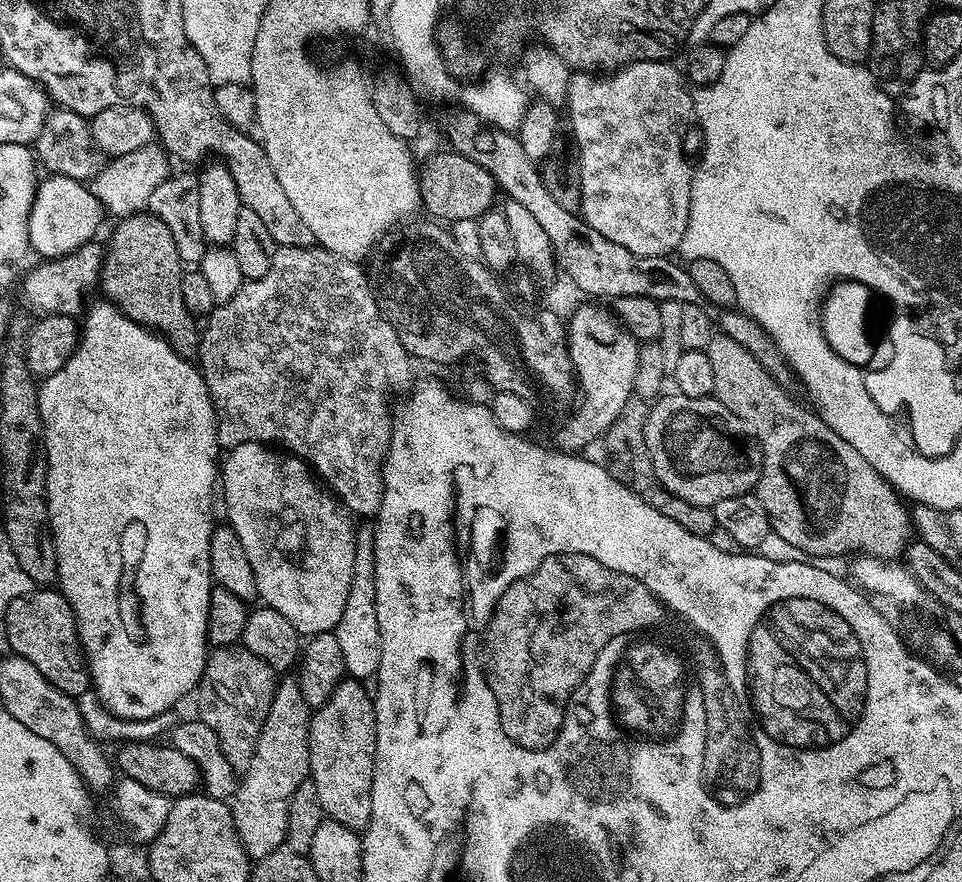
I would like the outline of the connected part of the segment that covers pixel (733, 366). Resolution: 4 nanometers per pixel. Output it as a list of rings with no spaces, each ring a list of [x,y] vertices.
[[[713,335],[706,349],[710,358],[710,366],[714,369],[714,395],[717,400],[730,410],[730,414],[738,414],[742,422],[758,438],[758,446],[762,450],[762,470],[760,480],[756,484],[754,494],[762,502],[768,515],[772,531],[779,537],[786,538],[799,550],[804,550],[809,558],[815,556],[847,557],[851,554],[876,556],[879,560],[899,561],[905,548],[910,543],[914,529],[907,511],[900,509],[901,501],[894,495],[894,489],[888,481],[836,433],[811,407],[803,408],[788,397],[788,391],[777,383],[754,358],[734,338]]]

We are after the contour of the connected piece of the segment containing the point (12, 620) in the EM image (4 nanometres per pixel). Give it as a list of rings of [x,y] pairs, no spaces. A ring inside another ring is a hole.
[[[44,586],[14,598],[2,617],[2,624],[12,647],[9,649],[29,661],[54,687],[73,698],[83,697],[87,693],[84,691],[89,691],[88,665],[76,633],[76,619],[59,590]]]

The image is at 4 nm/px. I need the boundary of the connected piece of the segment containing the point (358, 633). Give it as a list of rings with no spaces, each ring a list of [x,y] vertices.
[[[368,526],[365,532],[356,532],[356,552],[354,558],[354,574],[350,578],[350,594],[346,594],[346,610],[342,610],[342,618],[335,626],[340,657],[344,663],[344,671],[351,679],[367,681],[375,677],[376,668],[380,665],[380,631],[376,617],[376,587],[374,586],[374,534],[375,527]]]

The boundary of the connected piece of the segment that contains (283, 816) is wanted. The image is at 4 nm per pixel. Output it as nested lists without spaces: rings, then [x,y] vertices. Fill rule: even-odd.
[[[283,677],[272,696],[254,754],[243,769],[230,806],[232,824],[249,859],[259,860],[279,851],[286,842],[289,802],[297,786],[309,775],[309,726],[312,710],[302,698],[299,681]]]

